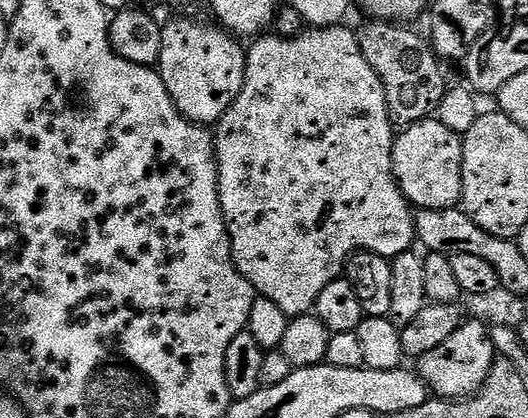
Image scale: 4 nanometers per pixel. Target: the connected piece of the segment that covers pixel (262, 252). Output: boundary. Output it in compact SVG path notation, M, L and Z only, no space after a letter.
M331 25L327 29L312 28L300 33L298 37L263 35L252 40L250 45L246 50L245 83L229 111L225 111L225 115L213 129L215 162L219 164L219 198L223 221L231 236L231 254L236 271L253 286L260 298L272 300L290 319L310 314L314 310L321 291L325 291L329 283L340 280L347 260L353 254L362 251L394 259L397 255L408 252L417 241L415 213L395 181L391 156L397 133L385 103L385 87L377 71L373 71L365 55L361 55L358 36L354 32L350 33L343 25Z

